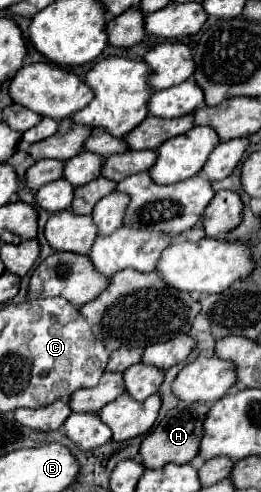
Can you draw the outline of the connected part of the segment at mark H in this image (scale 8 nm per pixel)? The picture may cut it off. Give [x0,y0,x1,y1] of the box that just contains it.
[139,404,209,470]

